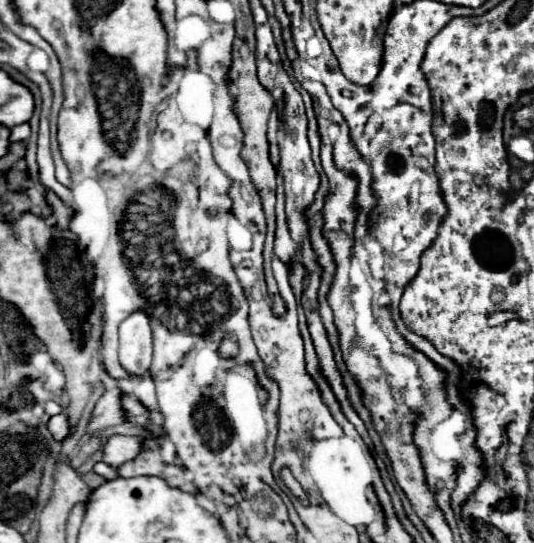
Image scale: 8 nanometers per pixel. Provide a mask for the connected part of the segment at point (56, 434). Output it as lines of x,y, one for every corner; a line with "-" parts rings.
59,413
59,415
49,417
47,429
49,429
49,433
53,435
55,441
63,441
63,437
67,437
67,433
69,433
71,427
69,427
69,421
67,421
65,413

